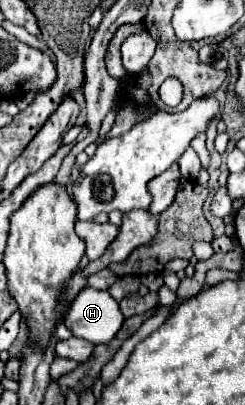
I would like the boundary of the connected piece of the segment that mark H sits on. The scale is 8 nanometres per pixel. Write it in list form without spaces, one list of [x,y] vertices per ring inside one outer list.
[[[85,287],[67,309],[63,323],[75,337],[97,345],[115,337],[123,325],[123,315],[109,291]]]

